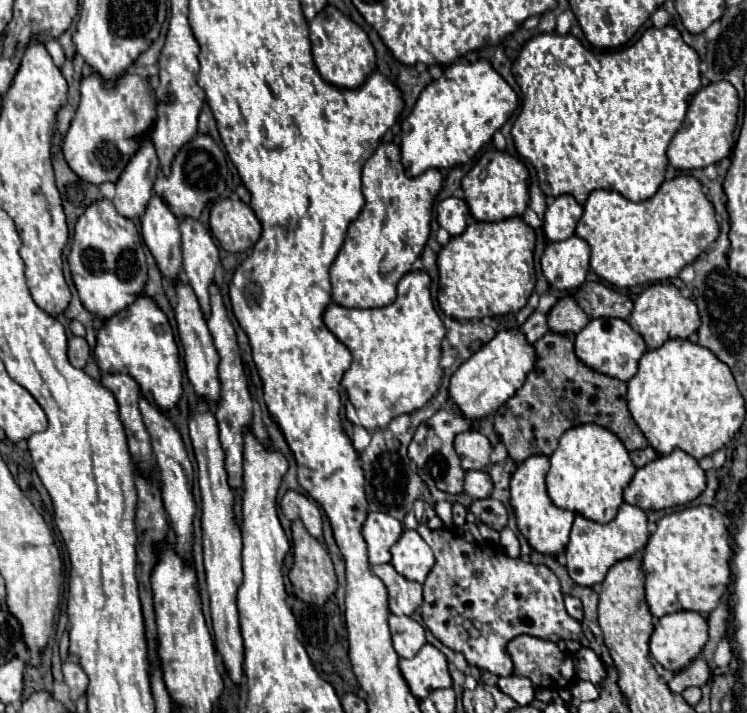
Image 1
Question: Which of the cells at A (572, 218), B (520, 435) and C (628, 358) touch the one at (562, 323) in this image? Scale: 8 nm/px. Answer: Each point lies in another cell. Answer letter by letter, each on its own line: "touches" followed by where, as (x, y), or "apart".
A: apart
B: touches (561, 332)
C: touches (583, 327)

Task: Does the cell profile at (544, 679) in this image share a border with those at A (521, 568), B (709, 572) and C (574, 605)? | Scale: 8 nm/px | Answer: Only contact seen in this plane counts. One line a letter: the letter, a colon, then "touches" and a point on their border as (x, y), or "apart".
A: touches (525, 634)
B: apart
C: apart

